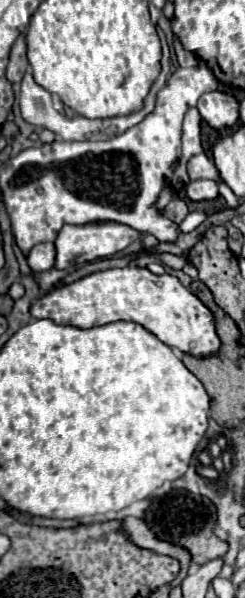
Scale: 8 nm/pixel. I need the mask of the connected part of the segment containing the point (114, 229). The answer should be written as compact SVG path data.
M86 223L86 225L64 225L56 237L56 269L66 269L76 263L92 261L96 257L108 257L118 251L124 251L130 243L142 241L146 249L156 249L158 239L148 233L138 233L122 223Z

